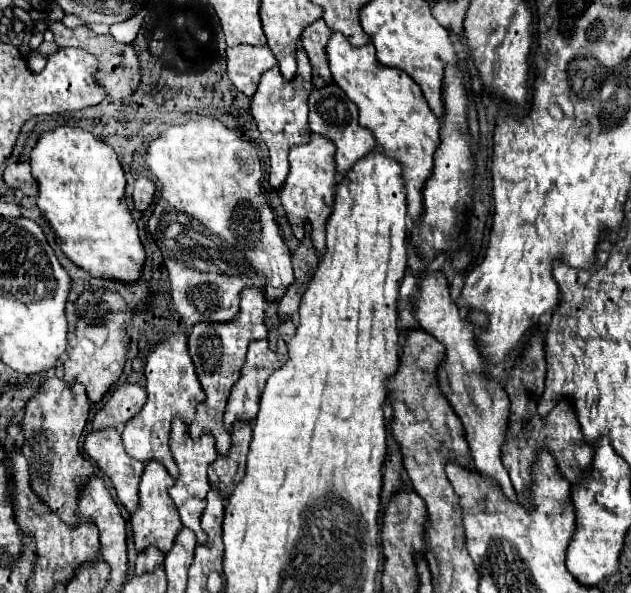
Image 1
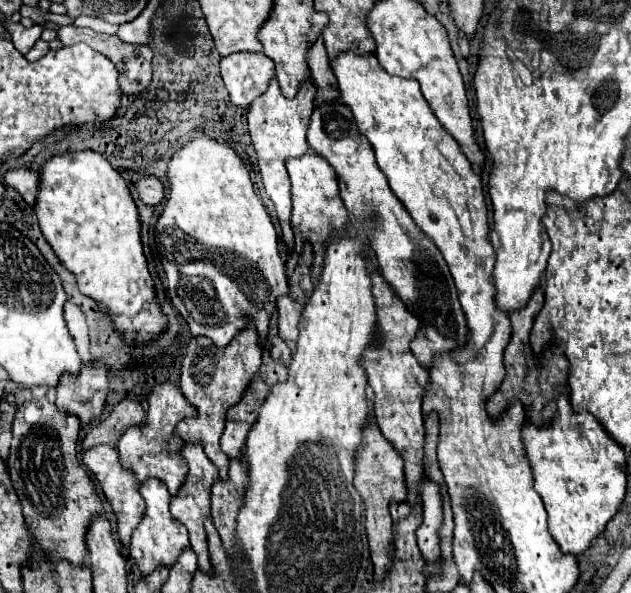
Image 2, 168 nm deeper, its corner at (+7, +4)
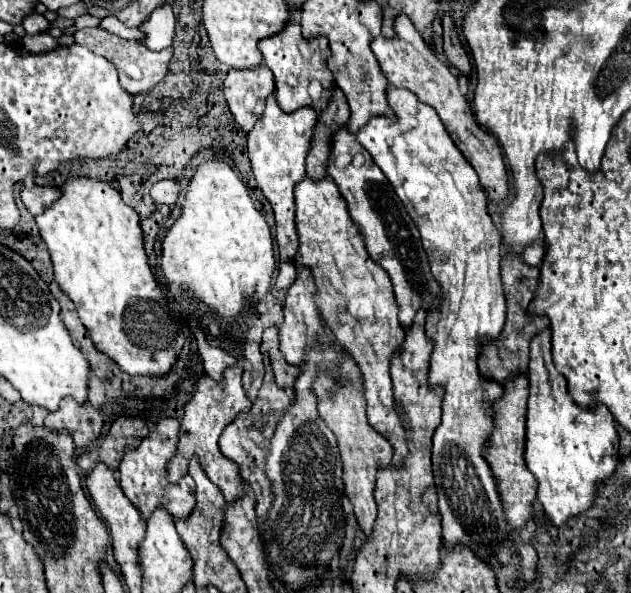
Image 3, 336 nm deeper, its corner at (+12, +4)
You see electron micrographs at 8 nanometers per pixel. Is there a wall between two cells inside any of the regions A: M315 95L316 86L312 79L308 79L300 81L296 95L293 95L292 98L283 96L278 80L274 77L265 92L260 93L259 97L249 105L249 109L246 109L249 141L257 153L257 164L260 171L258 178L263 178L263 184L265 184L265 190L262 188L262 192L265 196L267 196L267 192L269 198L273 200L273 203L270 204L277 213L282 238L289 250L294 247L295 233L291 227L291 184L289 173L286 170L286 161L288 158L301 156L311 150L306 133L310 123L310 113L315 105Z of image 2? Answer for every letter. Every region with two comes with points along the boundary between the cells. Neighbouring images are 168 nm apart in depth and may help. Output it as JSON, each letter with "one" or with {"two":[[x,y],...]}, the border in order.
{"A":"one"}

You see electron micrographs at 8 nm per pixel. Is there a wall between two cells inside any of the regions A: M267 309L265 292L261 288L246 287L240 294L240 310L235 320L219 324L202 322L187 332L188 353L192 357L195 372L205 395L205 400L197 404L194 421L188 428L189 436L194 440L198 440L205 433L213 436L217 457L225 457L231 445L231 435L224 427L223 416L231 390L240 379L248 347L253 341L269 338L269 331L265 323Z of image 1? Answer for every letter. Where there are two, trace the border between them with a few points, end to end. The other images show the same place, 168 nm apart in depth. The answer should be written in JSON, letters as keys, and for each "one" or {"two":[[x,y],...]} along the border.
{"A":"one"}

